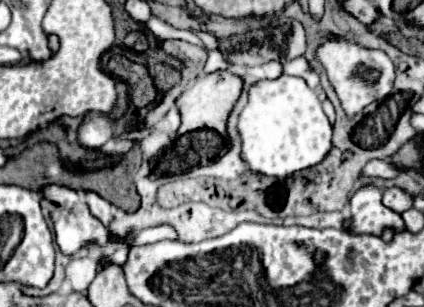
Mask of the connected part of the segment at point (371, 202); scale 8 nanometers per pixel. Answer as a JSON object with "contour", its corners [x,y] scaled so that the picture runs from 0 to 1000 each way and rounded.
{"contour":[[[863,599],[825,645],[825,704],[811,717],[811,749],[825,762],[901,769],[920,743],[934,762],[958,749],[948,704],[901,664],[901,619],[882,599]]]}

